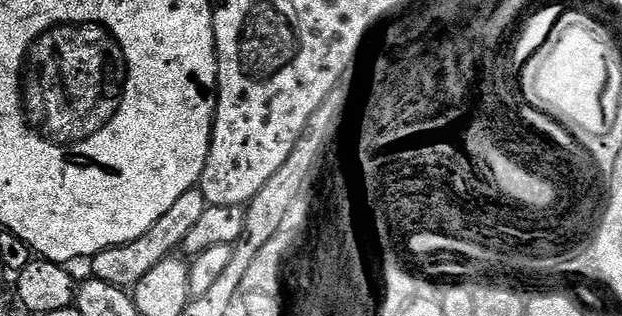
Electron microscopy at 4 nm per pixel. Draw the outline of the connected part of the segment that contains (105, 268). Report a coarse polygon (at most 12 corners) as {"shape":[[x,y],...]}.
{"shape":[[185,191],[145,235],[90,258],[90,276],[134,290],[182,246],[207,206]]}

